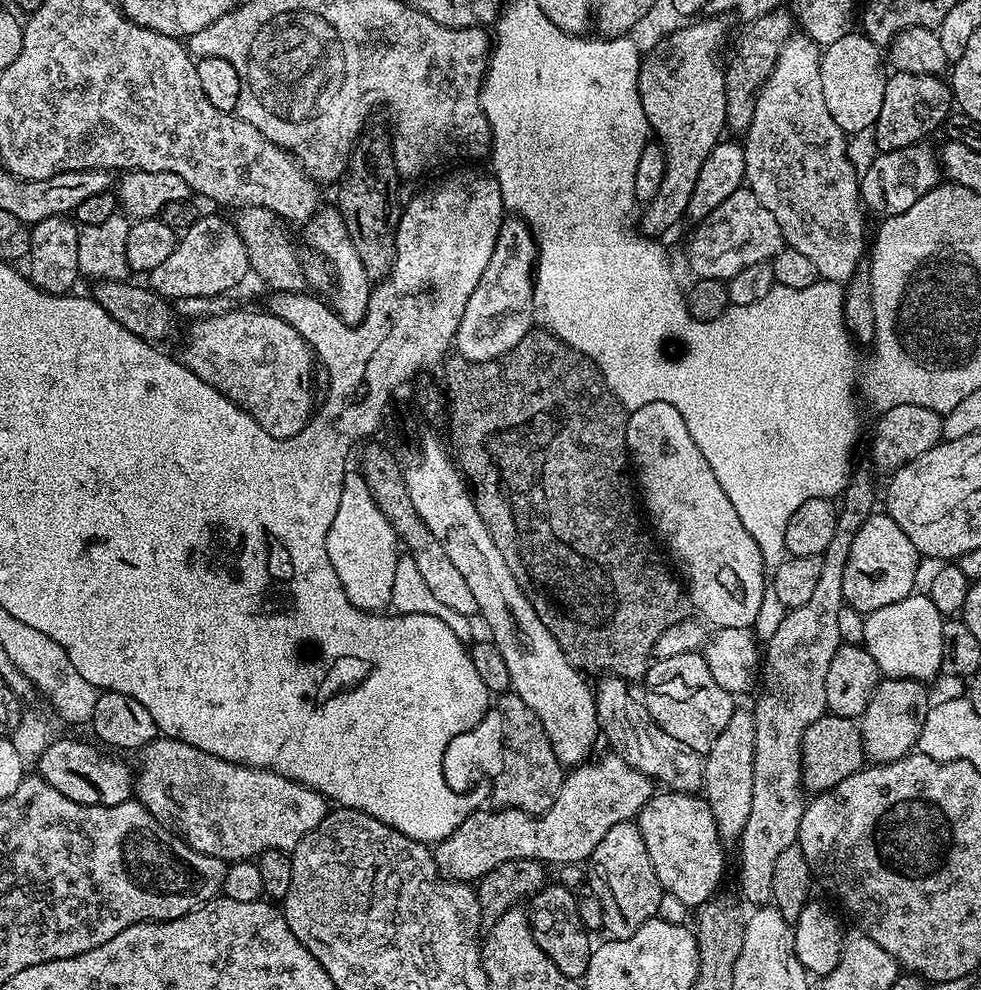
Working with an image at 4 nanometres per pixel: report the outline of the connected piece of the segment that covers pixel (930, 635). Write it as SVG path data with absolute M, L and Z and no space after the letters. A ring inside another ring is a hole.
M913 594L902 598L902 602L894 602L890 606L882 606L882 610L867 613L864 618L864 642L862 647L874 658L881 673L893 680L918 680L928 682L931 676L941 675L942 662L942 626L945 617L941 616L938 606L927 594Z

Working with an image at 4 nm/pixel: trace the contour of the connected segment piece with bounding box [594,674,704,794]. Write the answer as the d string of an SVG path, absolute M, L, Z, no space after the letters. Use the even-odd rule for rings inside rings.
M611 674L605 675L601 680L604 681L600 685L597 683L594 688L596 713L603 739L608 739L608 744L612 747L609 749L615 755L623 758L630 766L634 766L634 770L646 774L653 782L663 786L669 792L699 793L704 786L704 756L692 748L682 746L682 742L678 742L678 738L670 738L670 734L666 734L666 730L662 730L662 726L658 726L658 722L654 722L654 718L650 718L650 714L646 710L643 699L638 698L628 689L631 688L629 681L621 680L620 677Z

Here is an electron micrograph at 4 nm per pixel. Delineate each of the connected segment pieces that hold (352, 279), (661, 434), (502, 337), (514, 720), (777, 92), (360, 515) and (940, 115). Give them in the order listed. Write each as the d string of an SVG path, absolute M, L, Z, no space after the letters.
M321 207L311 220L303 225L304 240L316 252L321 252L332 267L332 276L336 279L336 289L332 292L331 307L343 324L360 324L366 314L370 281L362 266L362 258L358 258L358 250L354 250L354 242L350 242L350 234L346 230L346 222L335 207Z
M650 402L641 408L633 408L626 426L626 442L639 495L640 492L644 495L644 504L648 507L649 518L652 519L651 527L654 532L656 527L655 535L664 539L669 552L667 555L670 560L672 555L671 563L678 572L680 567L679 575L686 585L688 596L692 599L693 609L697 613L701 612L699 615L709 625L714 624L712 626L717 629L751 629L754 618L758 616L758 610L762 608L762 598L766 591L766 569L762 552L758 550L754 538L750 538L746 526L742 526L734 505L731 504L730 498L726 498L726 490L718 486L718 478L714 478L710 462L702 458L702 450L698 450L694 438L690 438L690 430L686 430L682 414L678 414L678 410L670 406L670 402Z
M518 218L505 219L494 252L463 310L454 341L457 355L474 364L492 361L508 353L533 329L532 281L537 251L537 239L528 225Z
M517 692L499 693L494 700L494 709L502 716L504 761L501 772L491 781L490 800L496 808L517 808L532 816L542 816L554 802L566 775L565 765L554 754L554 746L538 722L538 714L522 702Z
M805 34L793 35L779 52L778 62L756 96L754 119L744 136L747 187L774 214L789 248L806 254L825 280L851 281L866 256L865 209L860 203L858 168L848 160L847 135L834 122L824 100L819 46Z
M350 470L343 478L338 512L327 532L326 550L347 600L366 612L382 612L390 606L392 585L399 557L398 537L370 494L359 471Z
M893 71L885 82L885 102L874 127L877 153L902 150L929 139L935 128L945 127L954 108L954 97L947 83L927 76L915 76L909 72Z

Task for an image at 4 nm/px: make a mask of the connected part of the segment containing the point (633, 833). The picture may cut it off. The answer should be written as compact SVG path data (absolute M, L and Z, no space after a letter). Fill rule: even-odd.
M633 821L618 822L594 846L592 855L586 864L586 884L602 902L603 931L613 940L630 938L638 926L653 919L658 910L658 902L665 891L660 887L658 874L650 863L650 854L646 854L646 842L642 842L640 828Z

